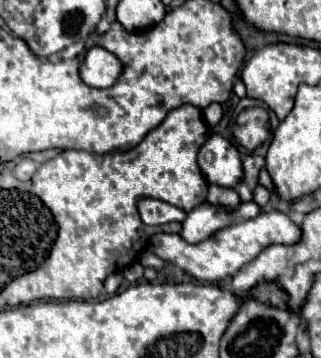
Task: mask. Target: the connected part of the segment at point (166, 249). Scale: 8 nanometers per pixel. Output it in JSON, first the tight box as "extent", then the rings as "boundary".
{"extent":[151,211,303,283],"boundary":[[[263,211],[255,219],[237,221],[197,245],[189,245],[187,241],[181,239],[181,235],[169,235],[169,233],[155,235],[151,239],[151,251],[153,253],[157,251],[155,255],[159,255],[161,259],[169,261],[175,267],[181,267],[195,279],[213,283],[213,281],[221,281],[225,277],[233,277],[243,265],[253,261],[265,247],[275,245],[275,243],[293,245],[293,243],[301,241],[301,235],[303,235],[301,227],[295,225],[289,219],[289,215],[285,215],[283,211]]]}

